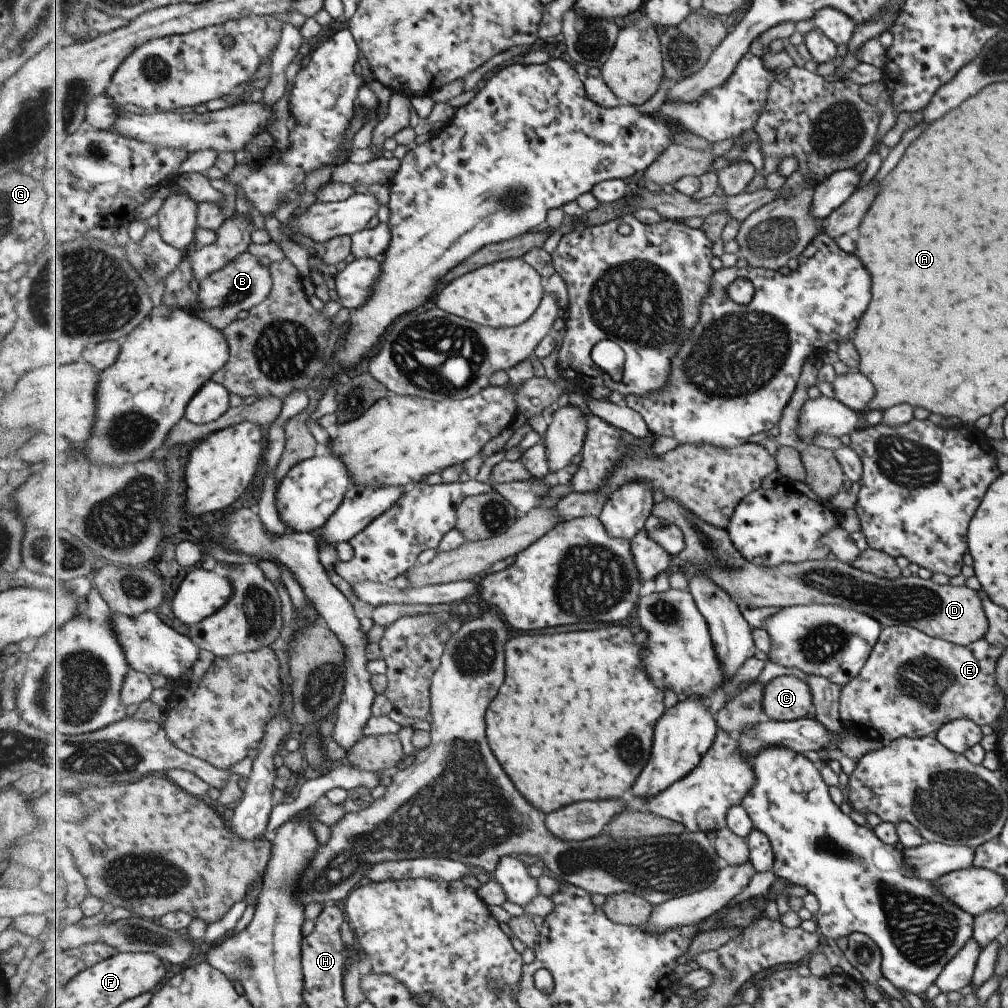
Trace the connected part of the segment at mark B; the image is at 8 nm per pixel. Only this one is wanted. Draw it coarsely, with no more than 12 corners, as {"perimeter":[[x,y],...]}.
{"perimeter":[[243,253],[199,284],[197,315],[224,331],[269,296],[269,266]]}

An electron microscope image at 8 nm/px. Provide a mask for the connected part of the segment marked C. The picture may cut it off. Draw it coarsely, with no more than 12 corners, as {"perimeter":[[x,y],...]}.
{"perimeter":[[797,675],[766,686],[764,709],[771,720],[805,718],[812,688]]}

